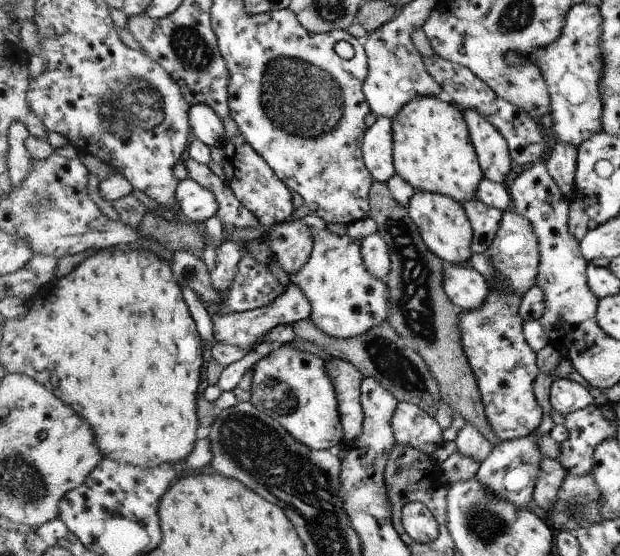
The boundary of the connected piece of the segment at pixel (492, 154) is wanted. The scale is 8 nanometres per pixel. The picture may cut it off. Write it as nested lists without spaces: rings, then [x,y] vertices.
[[[459,109],[465,117],[465,123],[468,124],[481,171],[484,171],[484,179],[505,183],[507,173],[511,171],[511,159],[507,153],[508,143],[505,143],[501,132],[475,109]]]

